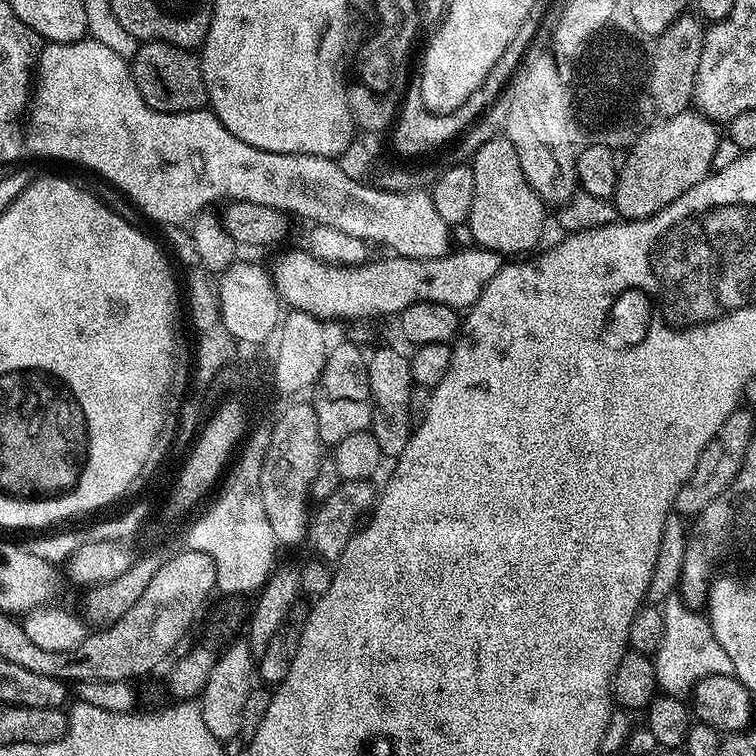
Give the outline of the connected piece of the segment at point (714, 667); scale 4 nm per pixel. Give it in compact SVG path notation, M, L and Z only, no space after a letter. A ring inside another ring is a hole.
M672 595L662 605L666 634L662 634L662 646L658 646L654 657L658 689L665 696L691 697L692 689L702 678L710 674L733 675L732 663L722 650L707 615L703 611L691 608L679 595Z

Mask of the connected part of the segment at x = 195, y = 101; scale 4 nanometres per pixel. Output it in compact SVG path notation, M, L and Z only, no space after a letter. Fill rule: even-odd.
M146 40L137 47L130 61L138 94L159 112L199 112L208 104L206 82L202 78L200 58L195 51L179 48L170 42Z

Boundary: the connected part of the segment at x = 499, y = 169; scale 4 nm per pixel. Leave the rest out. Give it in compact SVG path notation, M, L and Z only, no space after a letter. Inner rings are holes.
M497 134L488 140L470 159L470 167L474 174L474 206L470 206L470 214L466 223L473 232L475 243L492 252L499 252L504 258L520 258L528 252L544 236L544 211L546 205L540 196L526 182L526 174L522 174L522 166L518 163L518 153L508 137Z

